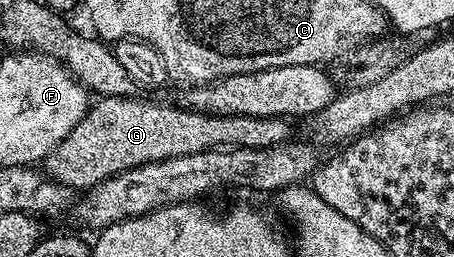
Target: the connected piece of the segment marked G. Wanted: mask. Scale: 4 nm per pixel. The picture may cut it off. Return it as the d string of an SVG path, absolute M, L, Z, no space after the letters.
M132 95L97 98L70 137L63 139L42 160L43 174L51 182L69 189L87 189L123 171L166 161L170 157L186 157L190 153L233 147L277 147L289 138L289 120L284 117L207 115L184 105L167 107L164 103L136 98Z

